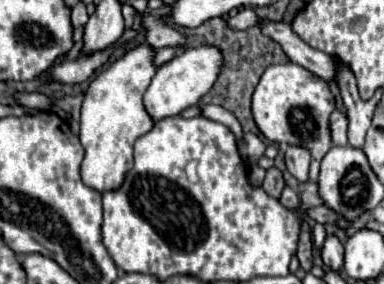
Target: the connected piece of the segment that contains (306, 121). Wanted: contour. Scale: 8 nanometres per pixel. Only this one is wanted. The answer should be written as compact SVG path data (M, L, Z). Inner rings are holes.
M293 62L267 66L253 92L253 118L261 134L269 142L295 144L311 150L309 182L317 182L319 164L333 146L329 136L329 116L333 110L335 98L329 92L327 82Z

